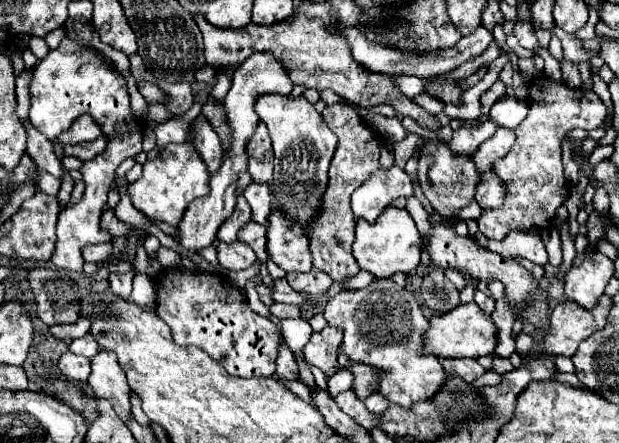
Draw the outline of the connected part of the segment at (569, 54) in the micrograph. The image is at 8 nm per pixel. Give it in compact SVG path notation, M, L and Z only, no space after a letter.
M554 27L552 31L554 31L554 33L560 37L560 41L562 41L564 62L582 63L582 61L590 61L592 57L598 57L596 51L586 51L586 49L582 47L580 39L576 39L576 35L568 35L566 31L562 31L562 29L558 29L558 27Z

